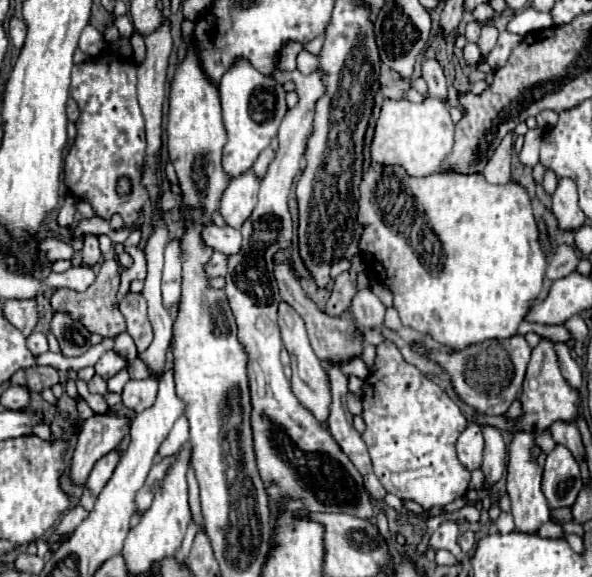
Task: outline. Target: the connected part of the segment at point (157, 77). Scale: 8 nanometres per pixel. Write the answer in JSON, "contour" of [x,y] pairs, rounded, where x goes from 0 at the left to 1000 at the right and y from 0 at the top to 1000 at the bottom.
{"contour":[[[285,36],[275,40],[272,50],[265,50],[262,57],[245,64],[245,78],[248,78],[248,99],[245,106],[231,116],[231,165],[235,165],[235,182],[248,213],[248,286],[242,296],[242,321],[252,331],[255,352],[262,355],[262,345],[269,338],[269,324],[265,324],[265,310],[262,310],[262,269],[272,258],[272,189],[275,189],[275,175],[279,175],[279,140],[282,140],[282,106],[285,106],[285,92],[289,92],[289,57],[285,57]]]}

